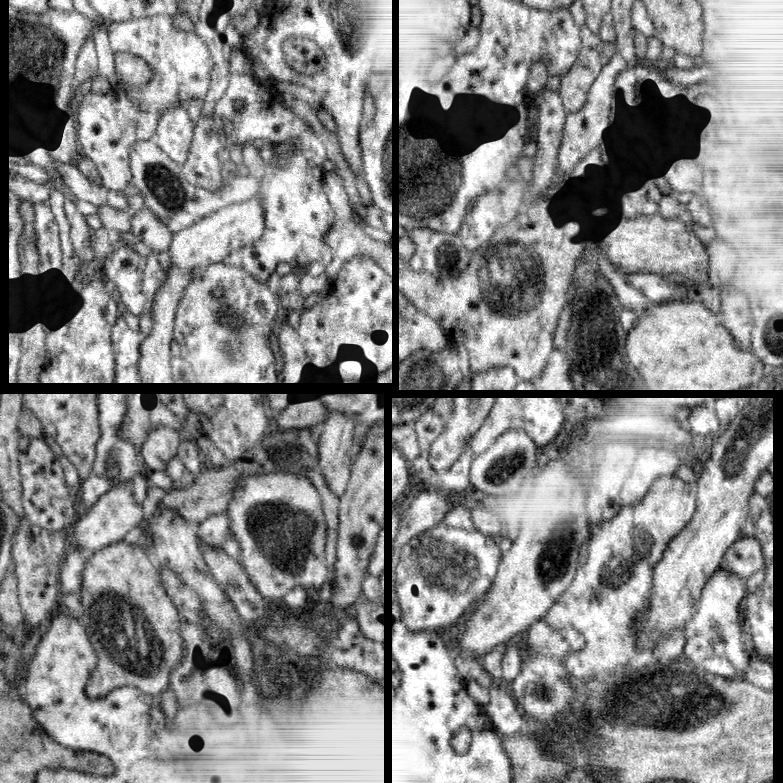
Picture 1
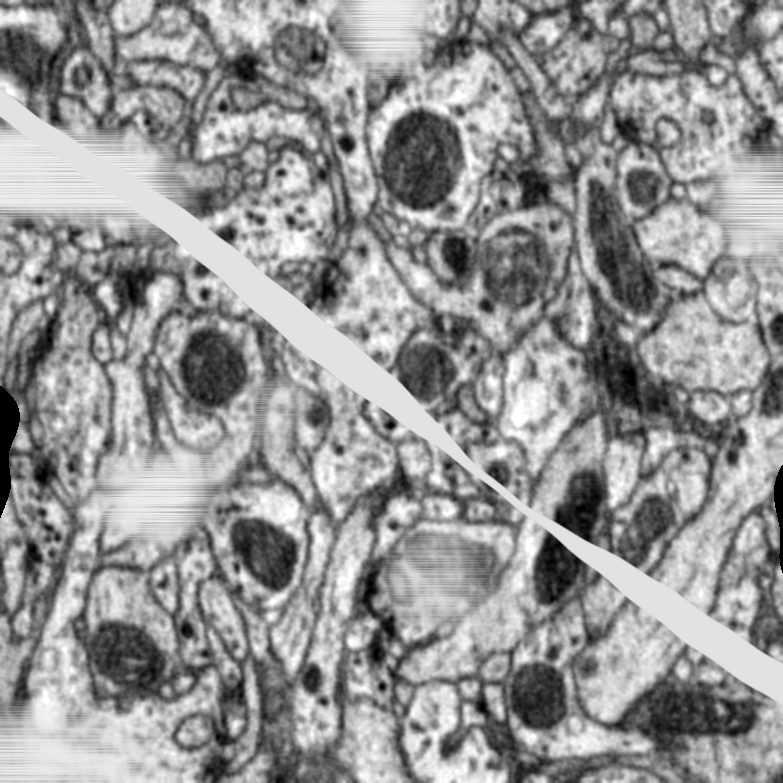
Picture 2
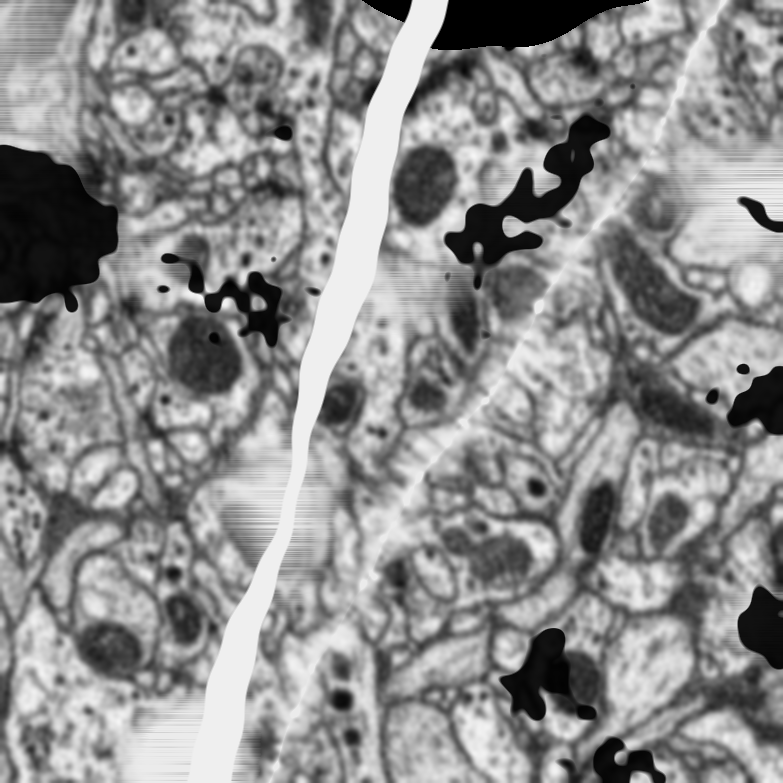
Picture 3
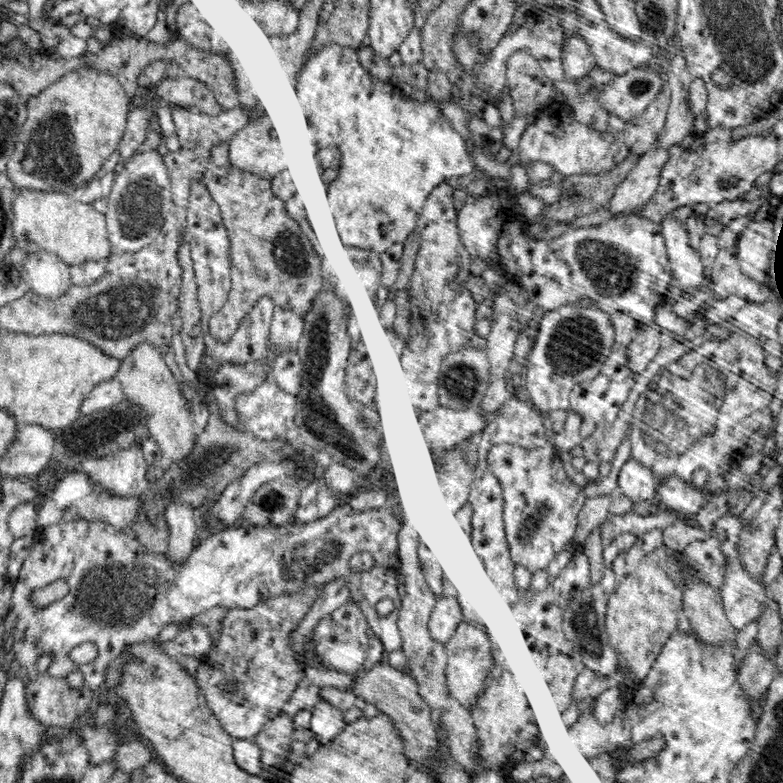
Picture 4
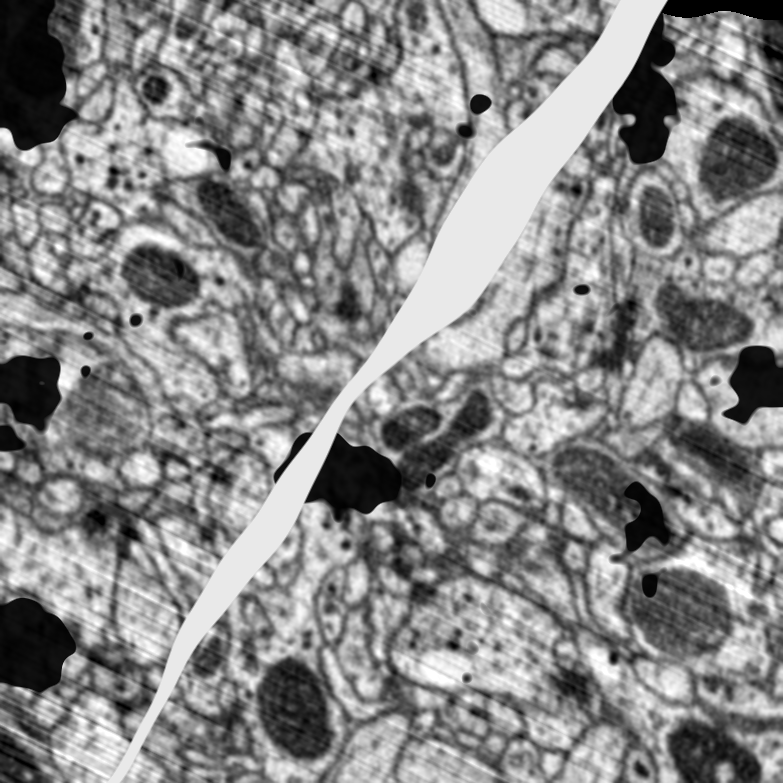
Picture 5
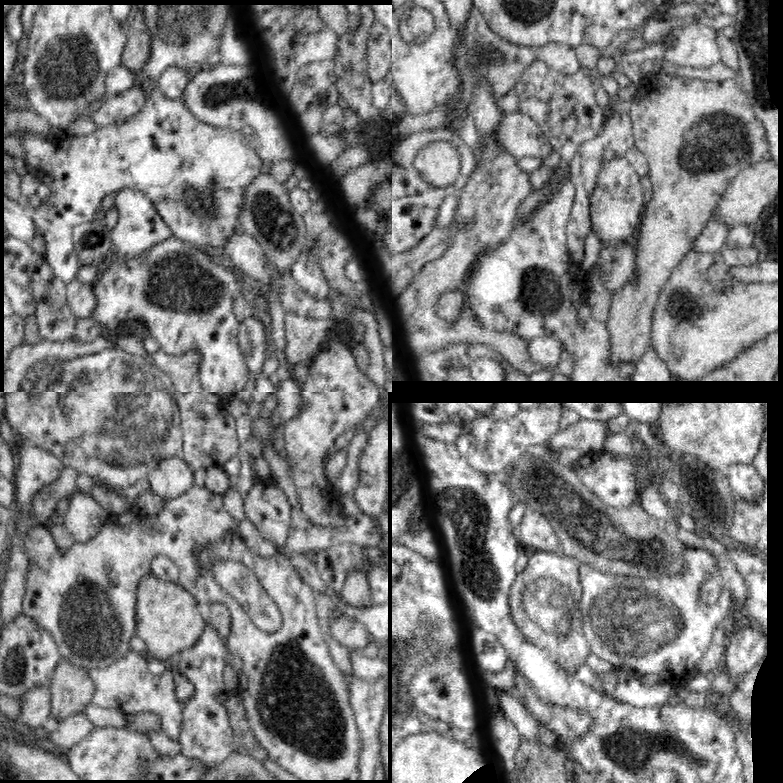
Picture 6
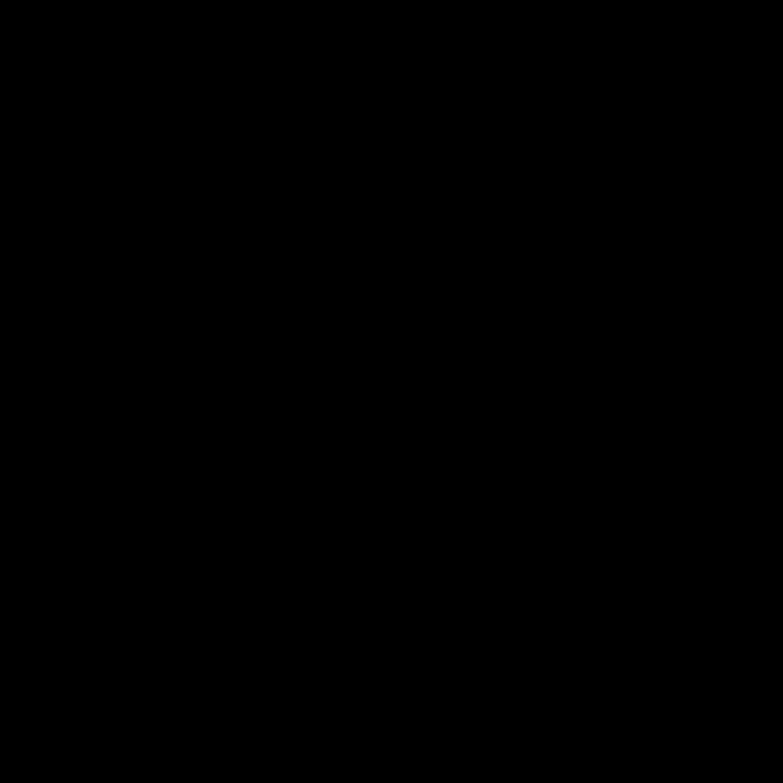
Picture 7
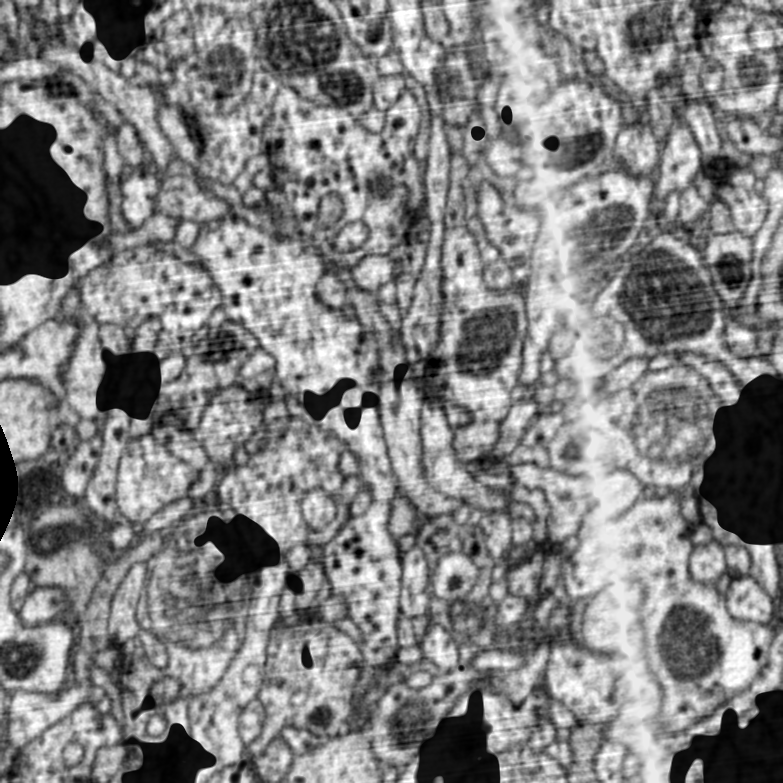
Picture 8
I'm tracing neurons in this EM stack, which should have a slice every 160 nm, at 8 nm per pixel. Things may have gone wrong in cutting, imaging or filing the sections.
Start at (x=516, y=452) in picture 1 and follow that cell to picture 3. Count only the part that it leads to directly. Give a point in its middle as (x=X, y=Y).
(x=526, y=478)

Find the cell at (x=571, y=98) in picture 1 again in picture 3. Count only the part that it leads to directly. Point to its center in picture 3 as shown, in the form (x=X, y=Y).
(x=560, y=80)

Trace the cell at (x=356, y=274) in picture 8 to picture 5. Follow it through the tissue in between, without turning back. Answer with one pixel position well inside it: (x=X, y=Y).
(x=372, y=134)

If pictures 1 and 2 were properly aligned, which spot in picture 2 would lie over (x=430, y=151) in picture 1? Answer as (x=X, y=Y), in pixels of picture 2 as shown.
(x=432, y=140)

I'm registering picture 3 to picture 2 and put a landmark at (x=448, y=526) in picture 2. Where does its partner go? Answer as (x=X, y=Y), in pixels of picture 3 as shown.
(x=482, y=523)

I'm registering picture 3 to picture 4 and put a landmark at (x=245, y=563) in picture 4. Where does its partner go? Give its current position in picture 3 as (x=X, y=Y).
(x=556, y=559)

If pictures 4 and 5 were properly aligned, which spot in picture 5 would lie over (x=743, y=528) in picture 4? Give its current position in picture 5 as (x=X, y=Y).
(x=24, y=516)

